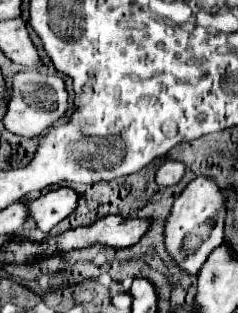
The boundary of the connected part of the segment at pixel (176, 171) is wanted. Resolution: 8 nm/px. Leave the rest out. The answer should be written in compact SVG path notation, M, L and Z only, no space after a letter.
M166 161L156 171L156 183L162 187L170 187L176 185L182 179L182 175L184 175L184 165L180 161Z

